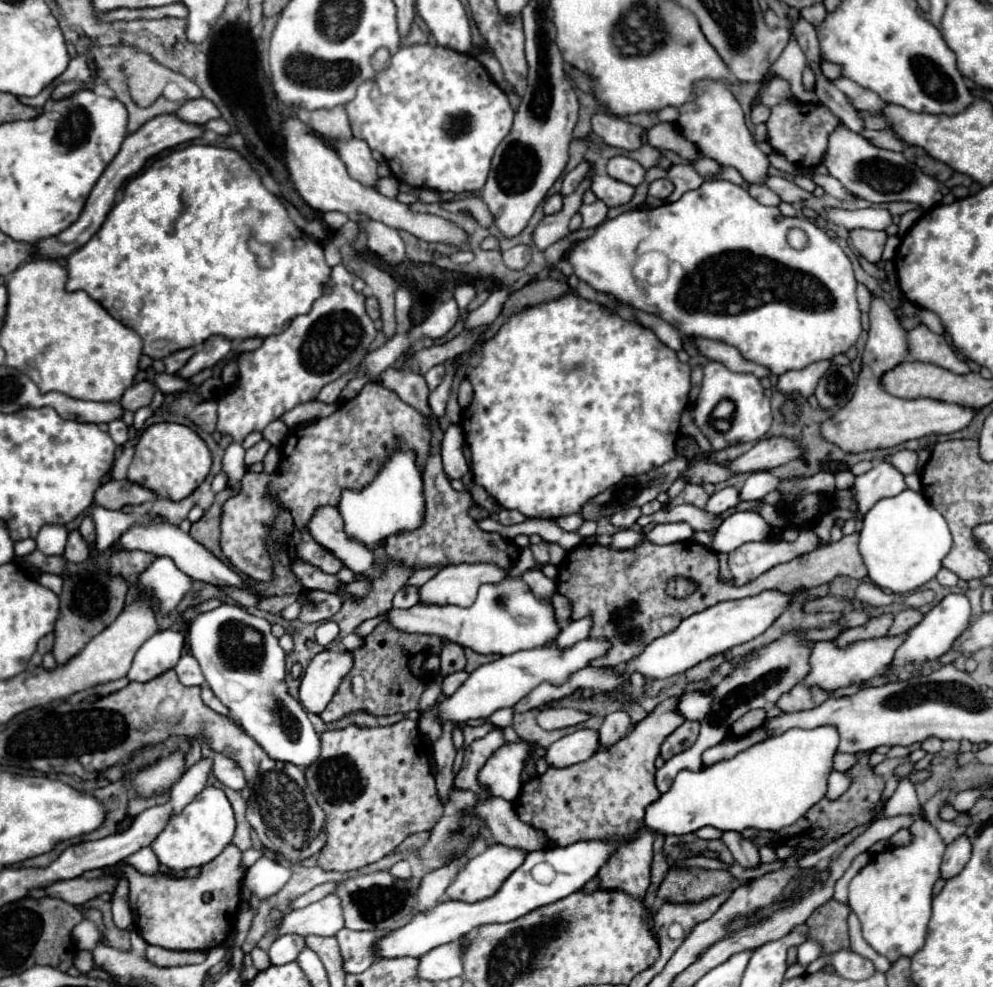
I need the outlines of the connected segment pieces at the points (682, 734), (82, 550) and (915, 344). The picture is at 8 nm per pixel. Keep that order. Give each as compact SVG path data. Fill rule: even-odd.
M686 721L686 723L682 723L672 735L666 737L666 741L662 743L660 755L668 761L672 755L682 753L684 749L688 749L696 741L698 729L700 729L700 723L698 721Z
M70 531L70 537L68 537L68 545L66 545L64 557L66 557L70 563L84 563L84 561L90 557L88 545L84 543L80 531Z
M918 325L916 329L908 331L908 347L910 355L916 361L926 361L950 369L952 373L968 373L968 363L960 361L954 353L954 347L942 335L932 333L926 325Z

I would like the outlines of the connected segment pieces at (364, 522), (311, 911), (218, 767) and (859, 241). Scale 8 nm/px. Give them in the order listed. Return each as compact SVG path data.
M394 451L376 479L368 483L362 491L344 489L342 501L338 507L344 519L344 531L348 537L376 547L386 537L398 531L412 531L420 527L424 513L424 495L422 495L422 473L416 469L416 455L412 451Z
M328 895L304 909L292 911L278 927L276 937L282 935L336 935L344 927L344 917L340 913L340 901Z
M214 753L214 759L212 761L214 761L212 773L214 773L214 777L220 783L224 783L226 787L236 789L236 791L240 791L240 789L246 787L244 771L242 771L242 767L232 757L228 757L224 753Z
M856 229L856 231L850 231L850 241L862 257L866 257L870 263L878 263L882 257L884 243L886 243L886 233L870 231L870 229Z

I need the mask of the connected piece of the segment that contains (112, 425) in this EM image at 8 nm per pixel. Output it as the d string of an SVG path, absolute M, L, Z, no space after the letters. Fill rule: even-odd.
M114 419L108 423L108 433L116 445L124 445L128 441L128 425L122 419Z

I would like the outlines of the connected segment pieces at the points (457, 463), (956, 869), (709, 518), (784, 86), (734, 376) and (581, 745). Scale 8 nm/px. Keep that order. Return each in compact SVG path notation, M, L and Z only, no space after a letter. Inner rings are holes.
M450 425L442 439L442 465L448 479L462 479L464 473L468 471L462 447L464 447L464 435L460 425Z
M966 835L956 839L952 845L948 845L944 859L942 859L942 867L940 867L940 877L946 881L956 877L964 869L964 865L968 863L970 851L972 851L972 845L966 839Z
M678 505L674 509L660 509L658 513L654 515L642 515L636 523L640 527L646 527L648 523L672 523L672 521L686 521L690 523L694 529L700 529L700 531L708 531L708 533L716 533L718 525L720 525L720 519L718 515L710 515L710 513L704 513L702 509L698 507L692 507L692 505Z
M780 77L768 79L758 91L758 101L764 103L766 107L774 107L782 99L794 99L794 95L792 95L788 83L784 79L780 79Z
M710 361L704 367L704 387L700 389L700 395L696 399L694 417L696 417L694 423L698 425L698 429L710 441L712 451L720 451L730 445L744 443L746 439L758 439L770 429L770 423L772 423L770 399L764 395L760 379L750 373L734 373L726 365L716 363L716 361ZM724 399L730 399L734 403L734 413L730 419L720 421L720 419L712 417L712 411Z
M584 729L584 731L576 731L572 735L566 735L562 739L558 739L556 743L552 743L546 749L546 763L548 767L568 767L580 761L586 761L588 757L592 757L598 749L598 733Z

